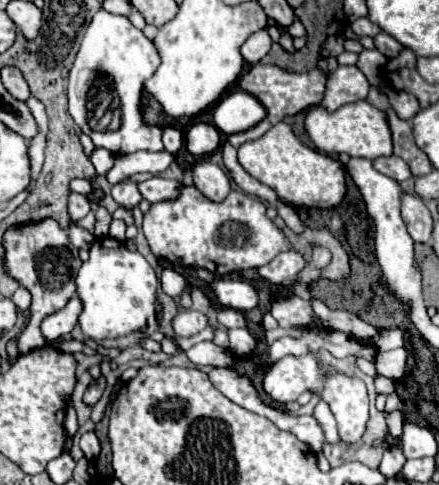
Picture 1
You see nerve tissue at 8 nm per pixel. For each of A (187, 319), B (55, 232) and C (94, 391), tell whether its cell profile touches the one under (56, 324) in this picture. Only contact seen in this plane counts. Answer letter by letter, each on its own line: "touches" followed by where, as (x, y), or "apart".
A: apart
B: touches (52, 313)
C: apart

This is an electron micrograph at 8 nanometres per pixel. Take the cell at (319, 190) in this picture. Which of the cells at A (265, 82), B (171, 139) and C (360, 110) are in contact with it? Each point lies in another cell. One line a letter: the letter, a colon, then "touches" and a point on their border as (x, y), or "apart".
A: touches (260, 135)
B: apart
C: touches (323, 152)

